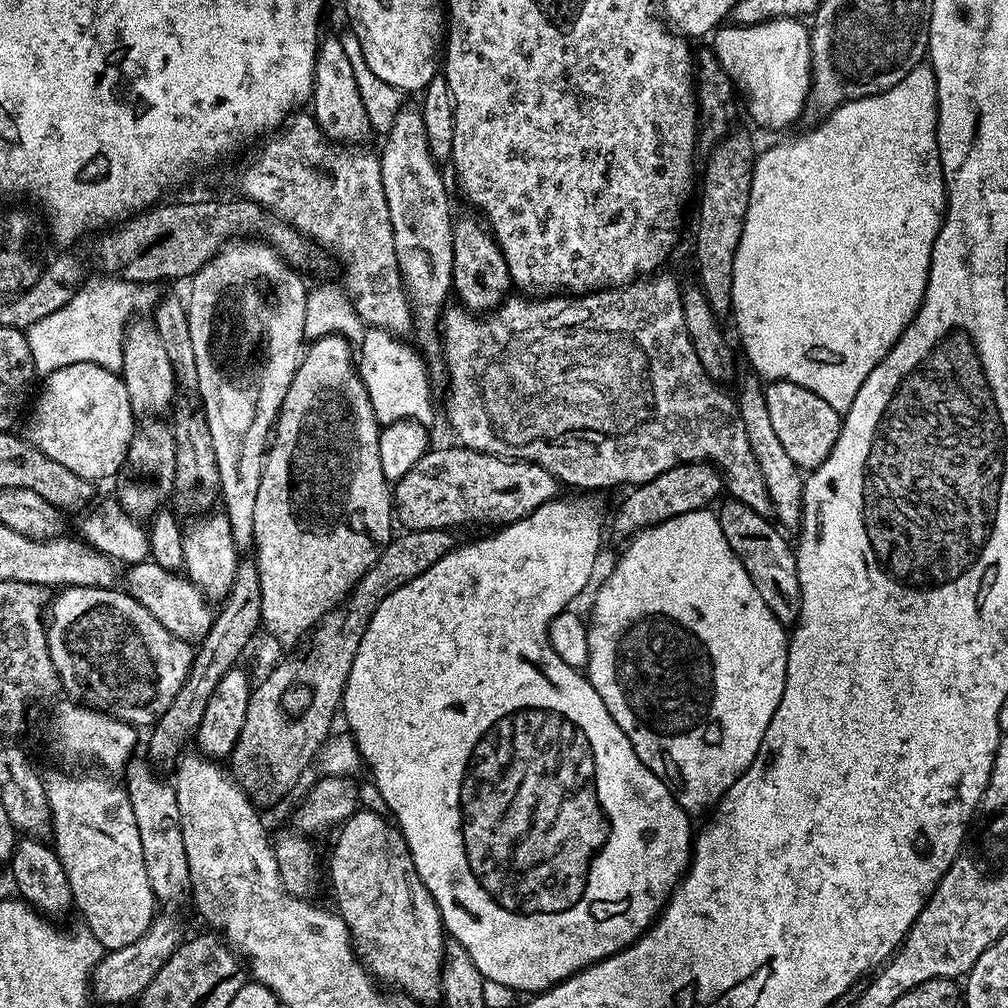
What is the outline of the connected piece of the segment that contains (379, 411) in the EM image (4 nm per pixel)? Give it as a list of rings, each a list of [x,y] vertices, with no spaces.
[[[372,326],[367,329],[360,348],[358,344],[358,371],[366,390],[370,394],[370,406],[374,406],[374,414],[381,425],[393,424],[399,420],[417,420],[419,424],[431,425],[432,420],[432,388],[428,385],[428,372],[424,369],[426,360],[419,351],[408,344],[403,344],[399,335],[387,328]]]

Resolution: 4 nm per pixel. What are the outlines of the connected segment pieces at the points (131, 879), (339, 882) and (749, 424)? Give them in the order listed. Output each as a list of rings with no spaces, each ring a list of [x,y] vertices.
[[[47,773],[44,789],[52,812],[51,839],[66,870],[75,911],[84,915],[83,923],[100,945],[111,950],[130,946],[146,934],[158,915],[158,901],[146,874],[146,862],[142,862],[142,838],[138,838],[127,787],[119,788],[112,781],[115,779],[99,775]]]
[[[364,808],[357,810],[348,820],[339,827],[337,831],[336,842],[332,848],[330,862],[328,868],[332,871],[332,892],[336,895],[335,911],[340,913],[340,917],[348,923],[348,931],[352,933],[353,941],[359,942],[358,955],[365,968],[372,973],[373,977],[381,985],[392,986],[388,984],[396,983],[401,993],[405,996],[412,997],[417,1002],[423,1000],[441,999],[440,994],[440,968],[444,965],[444,949],[446,947],[446,933],[444,931],[444,923],[440,917],[440,907],[434,902],[434,898],[426,890],[426,886],[422,882],[422,878],[418,878],[418,870],[414,866],[413,856],[410,854],[408,843],[405,841],[404,835],[401,834],[389,819],[388,821],[380,815]]]
[[[755,371],[739,373],[740,389],[734,392],[734,402],[742,414],[742,422],[746,422],[746,438],[750,438],[750,450],[758,458],[758,466],[762,466],[762,474],[766,478],[766,490],[770,490],[772,516],[781,529],[799,529],[800,520],[804,517],[804,482],[802,469],[795,465],[786,454],[784,447],[770,423],[769,411],[764,397],[765,385]]]

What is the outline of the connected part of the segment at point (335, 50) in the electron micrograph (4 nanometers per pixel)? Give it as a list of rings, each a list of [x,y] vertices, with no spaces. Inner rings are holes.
[[[325,35],[320,47],[316,49],[314,62],[314,82],[310,101],[311,115],[316,117],[316,125],[320,127],[329,140],[337,144],[349,146],[359,145],[368,135],[373,135],[370,118],[362,106],[361,95],[358,94],[357,79],[354,78],[353,67],[350,66],[346,53],[342,50],[339,35]]]

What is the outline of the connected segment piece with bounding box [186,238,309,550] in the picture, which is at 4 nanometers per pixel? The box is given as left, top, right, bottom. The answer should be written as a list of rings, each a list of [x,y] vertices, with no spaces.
[[[237,238],[225,244],[223,252],[217,254],[210,262],[206,262],[206,266],[202,266],[197,270],[195,276],[191,277],[192,293],[186,296],[190,338],[194,338],[194,354],[198,358],[198,394],[204,398],[202,411],[208,419],[214,454],[218,458],[222,511],[228,517],[232,537],[237,549],[240,550],[251,549],[254,544],[254,505],[258,499],[258,485],[262,483],[262,470],[266,449],[270,444],[270,433],[280,414],[282,402],[286,398],[286,390],[290,390],[290,382],[301,362],[302,349],[306,344],[304,323],[306,322],[306,302],[309,289],[304,288],[303,278],[299,276],[299,271],[294,270],[284,272],[284,284],[276,284],[276,292],[268,292],[268,296],[261,295],[258,290],[246,290],[239,293],[240,329],[238,329],[238,335],[244,339],[244,344],[256,344],[256,364],[244,364],[244,368],[237,369],[233,366],[223,368],[216,361],[216,352],[212,349],[212,327],[216,324],[216,307],[220,304],[220,295],[227,288],[241,290],[248,276],[268,276],[268,268],[272,268],[272,253],[275,250],[271,244],[261,242],[256,238]]]

